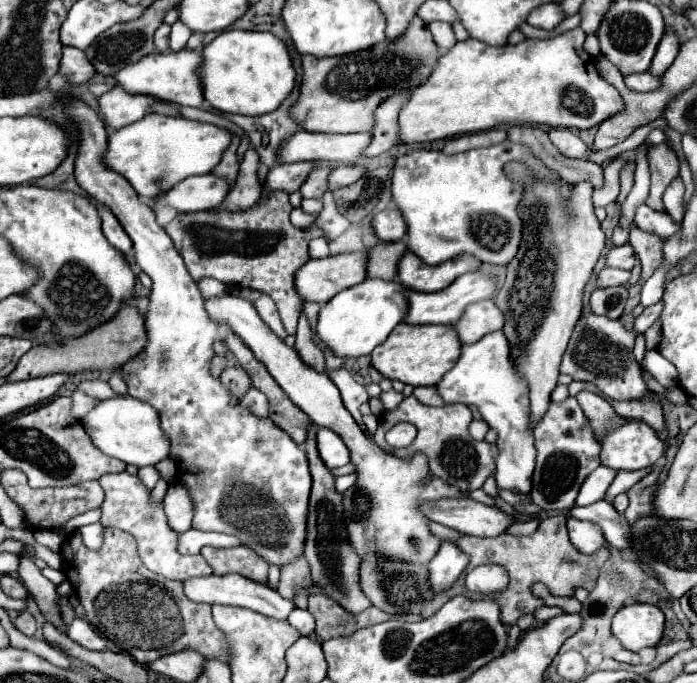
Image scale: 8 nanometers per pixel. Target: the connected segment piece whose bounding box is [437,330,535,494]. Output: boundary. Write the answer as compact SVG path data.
M501 330L483 336L479 342L463 344L461 356L457 364L443 376L437 384L441 398L447 404L467 404L477 406L483 420L499 432L497 448L497 470L495 480L499 490L513 492L531 492L531 476L535 468L535 446L533 434L529 432L529 398L527 384L517 376L511 360L509 360L509 342Z

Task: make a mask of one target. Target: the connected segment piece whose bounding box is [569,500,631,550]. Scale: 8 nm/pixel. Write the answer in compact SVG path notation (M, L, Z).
M599 500L589 506L573 506L569 512L577 520L589 520L601 526L605 540L617 548L617 550L627 550L629 548L629 522L619 516L619 512L609 504L607 500Z

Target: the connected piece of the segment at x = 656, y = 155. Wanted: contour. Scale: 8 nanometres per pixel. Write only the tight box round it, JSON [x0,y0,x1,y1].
[645,144,675,212]

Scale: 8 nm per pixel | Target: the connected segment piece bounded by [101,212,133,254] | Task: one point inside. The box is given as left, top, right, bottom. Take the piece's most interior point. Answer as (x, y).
(112, 229)

